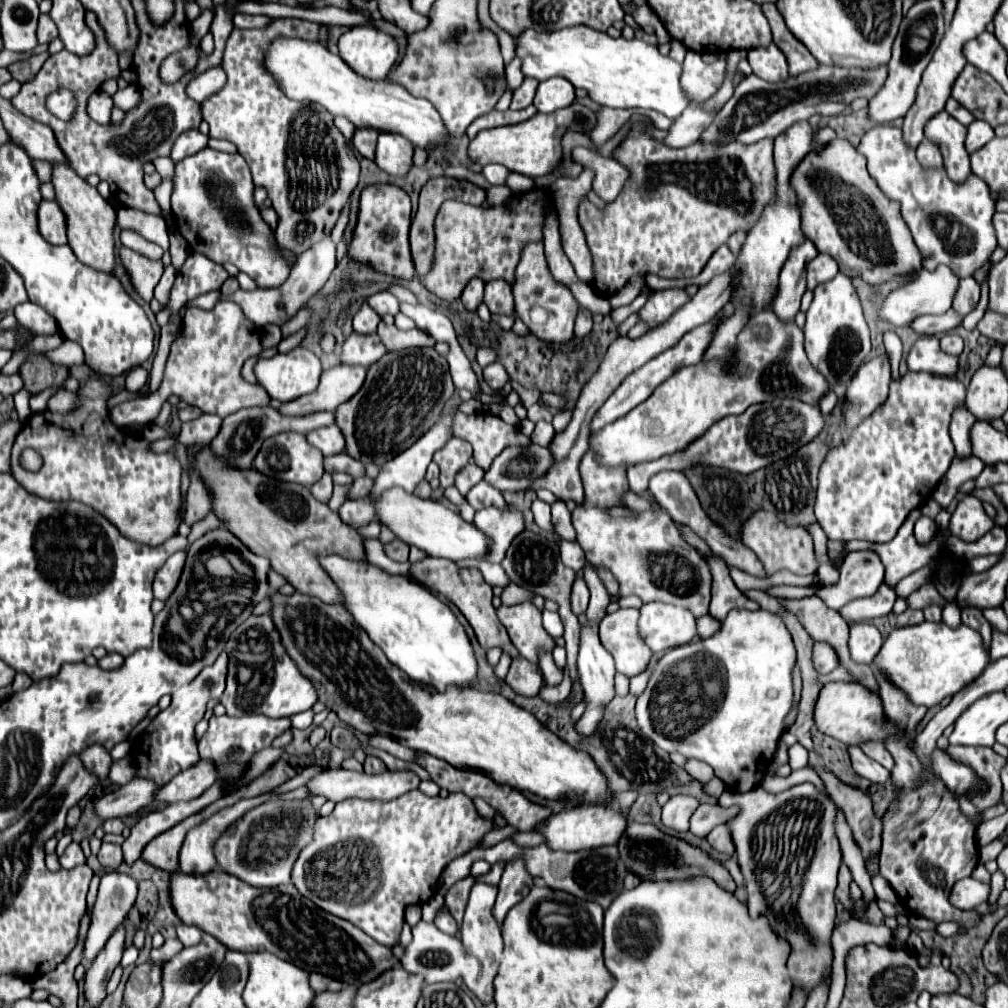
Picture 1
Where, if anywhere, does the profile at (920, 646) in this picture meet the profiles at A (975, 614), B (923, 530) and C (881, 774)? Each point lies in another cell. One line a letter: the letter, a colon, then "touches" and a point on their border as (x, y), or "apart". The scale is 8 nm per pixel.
A: touches (976, 631)
B: apart
C: apart

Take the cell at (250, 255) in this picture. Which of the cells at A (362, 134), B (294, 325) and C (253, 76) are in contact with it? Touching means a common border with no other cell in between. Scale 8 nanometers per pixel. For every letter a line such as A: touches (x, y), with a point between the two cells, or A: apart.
A: apart
B: apart
C: touches (248, 167)

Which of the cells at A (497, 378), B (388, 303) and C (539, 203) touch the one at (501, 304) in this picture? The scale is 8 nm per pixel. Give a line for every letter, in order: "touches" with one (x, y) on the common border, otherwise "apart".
A: apart
B: apart
C: touches (499, 278)

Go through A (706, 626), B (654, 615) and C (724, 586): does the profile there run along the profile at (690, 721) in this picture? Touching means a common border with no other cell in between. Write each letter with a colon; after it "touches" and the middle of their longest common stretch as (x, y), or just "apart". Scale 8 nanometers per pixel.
A: touches (711, 633)
B: touches (683, 643)
C: touches (739, 608)

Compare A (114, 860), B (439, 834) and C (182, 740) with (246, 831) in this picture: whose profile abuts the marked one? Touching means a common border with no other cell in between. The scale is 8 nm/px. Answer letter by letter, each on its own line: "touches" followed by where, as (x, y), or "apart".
A: apart
B: touches (300, 850)
C: apart

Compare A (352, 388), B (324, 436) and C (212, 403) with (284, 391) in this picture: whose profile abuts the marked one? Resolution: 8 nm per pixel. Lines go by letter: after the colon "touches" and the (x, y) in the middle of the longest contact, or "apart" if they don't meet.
A: touches (306, 393)
B: apart
C: touches (264, 389)

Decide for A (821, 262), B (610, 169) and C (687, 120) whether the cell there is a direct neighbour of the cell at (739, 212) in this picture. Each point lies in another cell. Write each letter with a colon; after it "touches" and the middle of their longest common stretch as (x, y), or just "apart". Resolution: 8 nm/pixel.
A: apart
B: touches (626, 182)
C: touches (678, 148)

